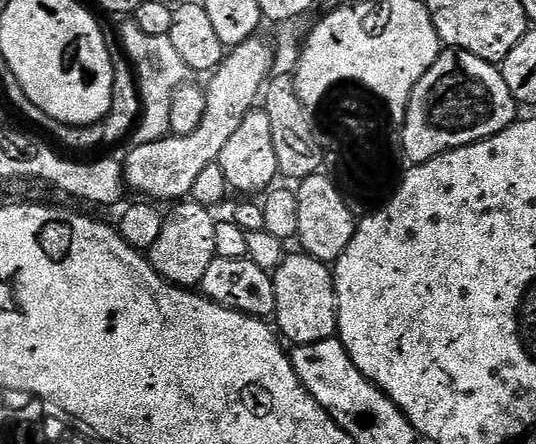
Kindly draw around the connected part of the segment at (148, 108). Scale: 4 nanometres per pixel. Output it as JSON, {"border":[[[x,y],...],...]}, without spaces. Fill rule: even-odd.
{"border":[[[132,20],[123,24],[125,26],[121,28],[120,34],[124,37],[124,50],[128,53],[133,68],[136,69],[136,86],[140,89],[140,106],[144,109],[130,142],[132,146],[141,146],[169,137],[170,100],[179,86],[189,81],[190,71],[186,64],[182,64],[182,56],[178,56],[174,43],[168,39],[168,36],[149,36]]]}

